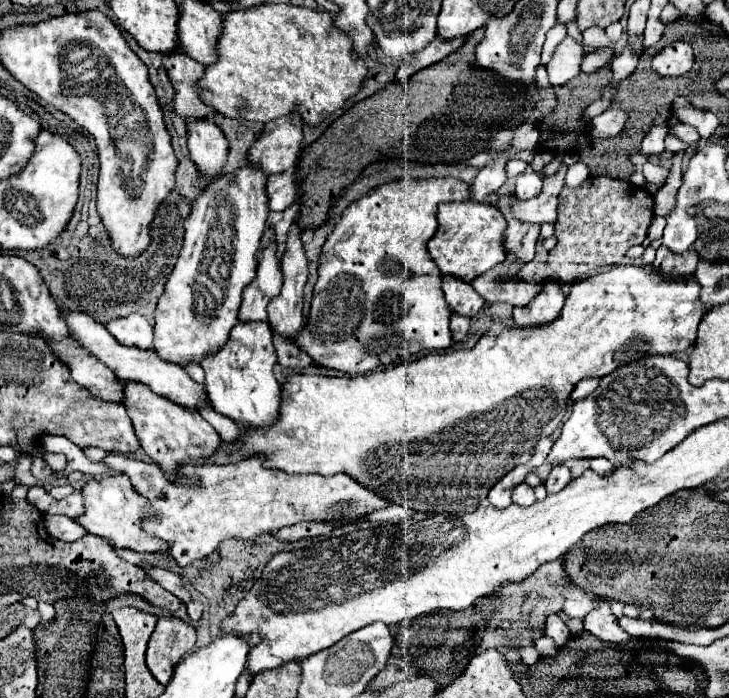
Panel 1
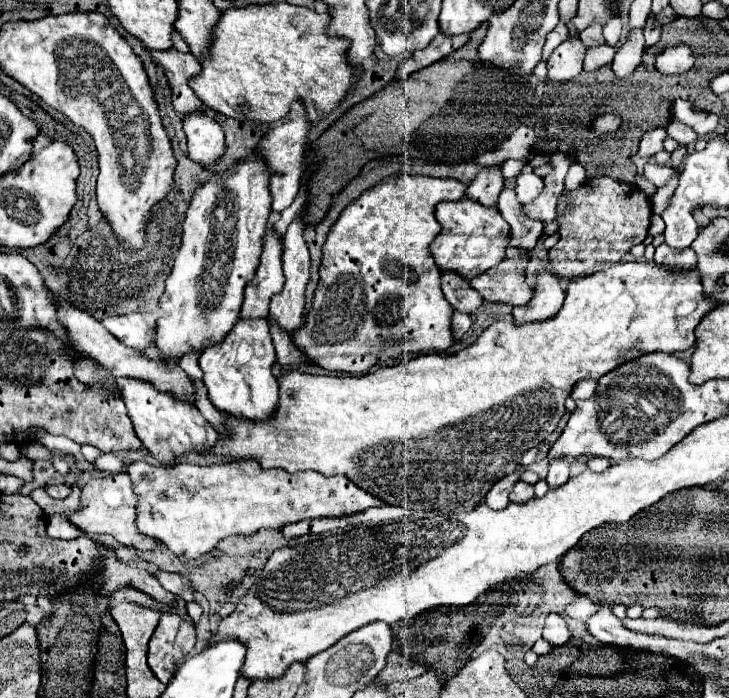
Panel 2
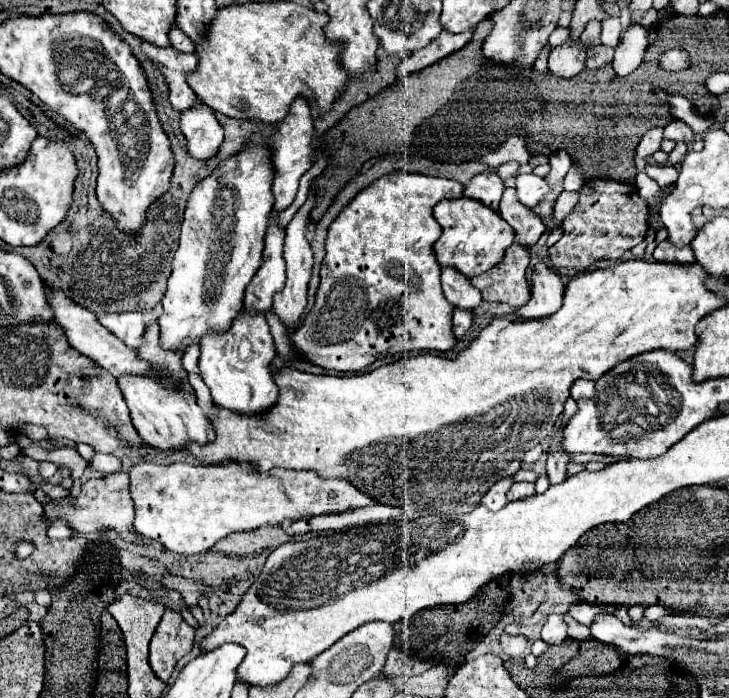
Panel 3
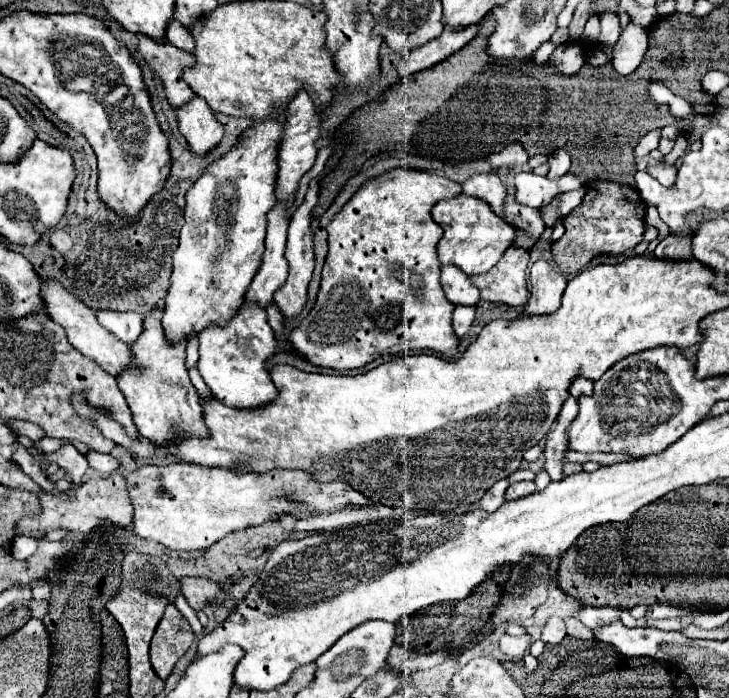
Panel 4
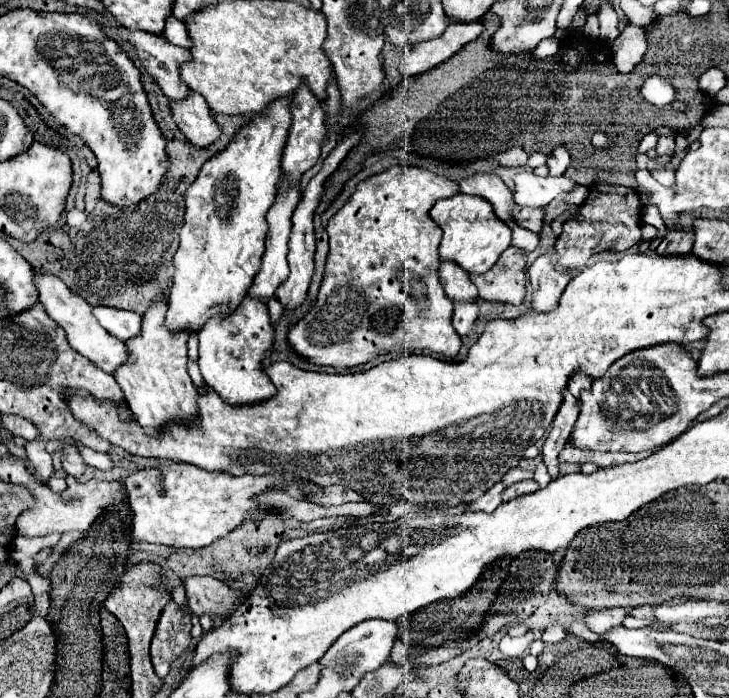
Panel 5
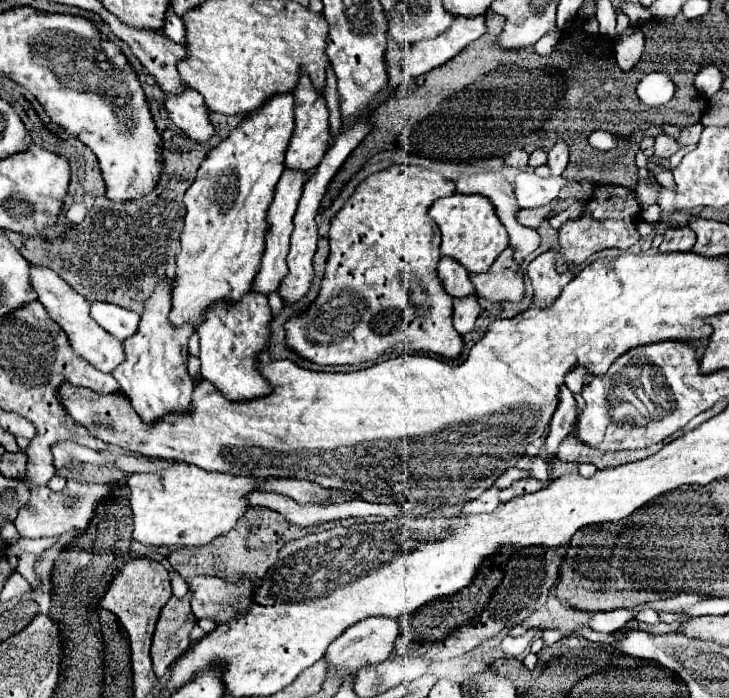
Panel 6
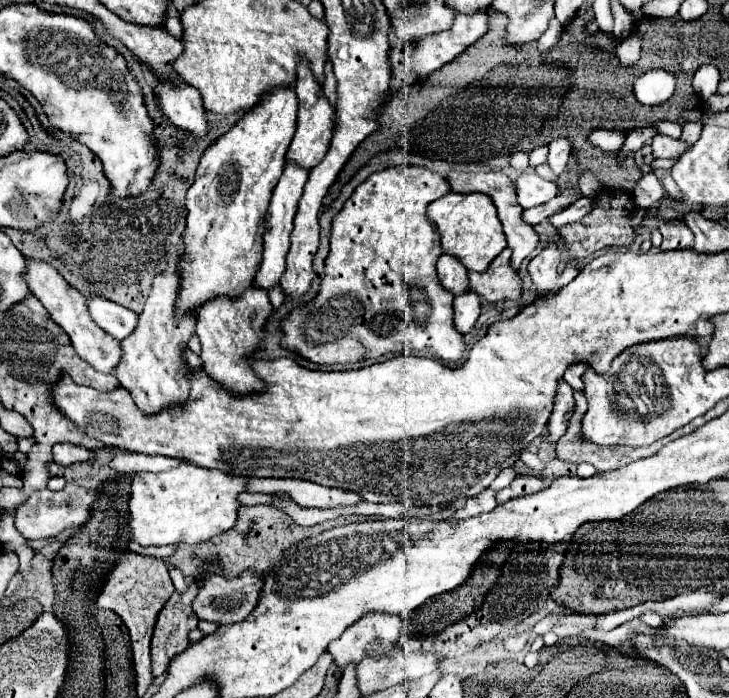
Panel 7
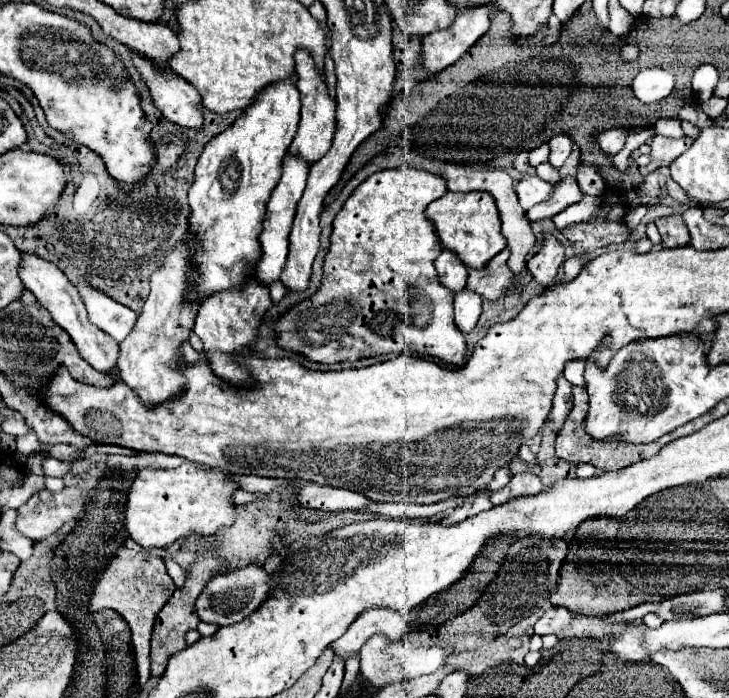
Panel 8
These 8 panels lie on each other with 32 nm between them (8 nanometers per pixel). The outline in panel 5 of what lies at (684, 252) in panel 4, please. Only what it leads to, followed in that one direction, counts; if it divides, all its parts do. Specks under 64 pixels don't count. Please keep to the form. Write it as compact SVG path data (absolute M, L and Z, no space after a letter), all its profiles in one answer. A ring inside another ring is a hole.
M668 230L660 246L658 254L690 254L694 244L694 232L690 230Z

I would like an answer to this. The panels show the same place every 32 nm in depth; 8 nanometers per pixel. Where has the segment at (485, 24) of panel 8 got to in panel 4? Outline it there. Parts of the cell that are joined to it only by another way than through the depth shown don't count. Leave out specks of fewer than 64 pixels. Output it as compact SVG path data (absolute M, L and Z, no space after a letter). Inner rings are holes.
M446 26L438 38L426 42L420 48L414 48L410 52L410 56L400 62L398 72L402 76L410 76L410 74L416 74L416 72L422 72L422 70L428 70L428 68L440 64L442 60L450 58L454 52L464 48L472 38L476 38L478 30L480 30L478 26L468 26L462 30L450 30Z

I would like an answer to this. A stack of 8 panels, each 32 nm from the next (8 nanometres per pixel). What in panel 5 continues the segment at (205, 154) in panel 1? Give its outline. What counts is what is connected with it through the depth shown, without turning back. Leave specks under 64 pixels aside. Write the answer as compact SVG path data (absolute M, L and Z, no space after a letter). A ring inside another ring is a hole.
M190 90L190 98L182 98L182 102L170 102L170 112L176 126L198 148L212 144L220 136L220 128L212 120L212 112L198 92Z

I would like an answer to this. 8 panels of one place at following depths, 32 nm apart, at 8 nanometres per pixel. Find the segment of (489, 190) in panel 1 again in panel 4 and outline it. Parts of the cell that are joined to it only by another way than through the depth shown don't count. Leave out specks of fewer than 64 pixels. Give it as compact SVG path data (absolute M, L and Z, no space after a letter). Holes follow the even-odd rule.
M478 174L478 176L472 176L466 182L462 182L462 192L468 194L468 196L482 198L484 202L488 202L492 206L492 210L500 218L504 218L504 202L506 202L508 190L502 184L502 180L498 178L498 174Z

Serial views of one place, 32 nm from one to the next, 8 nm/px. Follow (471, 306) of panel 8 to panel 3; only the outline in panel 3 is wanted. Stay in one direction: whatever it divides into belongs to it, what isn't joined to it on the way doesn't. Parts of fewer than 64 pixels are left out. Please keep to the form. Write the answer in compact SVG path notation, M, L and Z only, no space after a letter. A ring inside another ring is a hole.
M454 310L454 336L462 338L466 330L472 326L474 312L472 310Z

